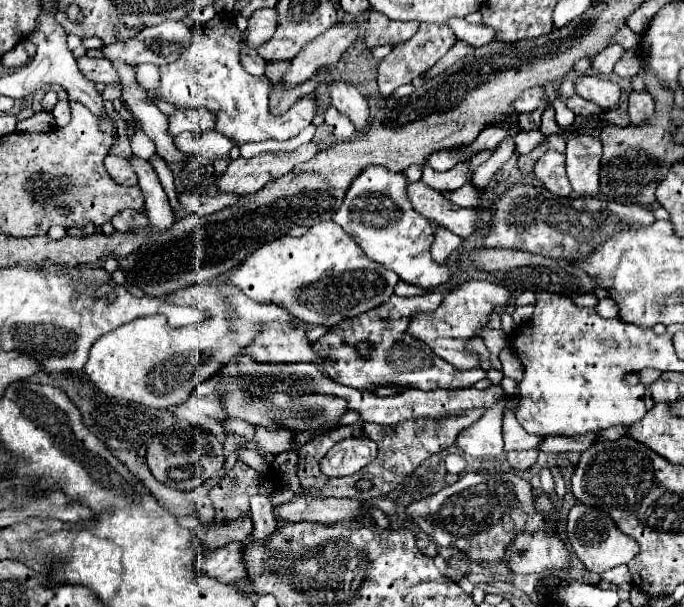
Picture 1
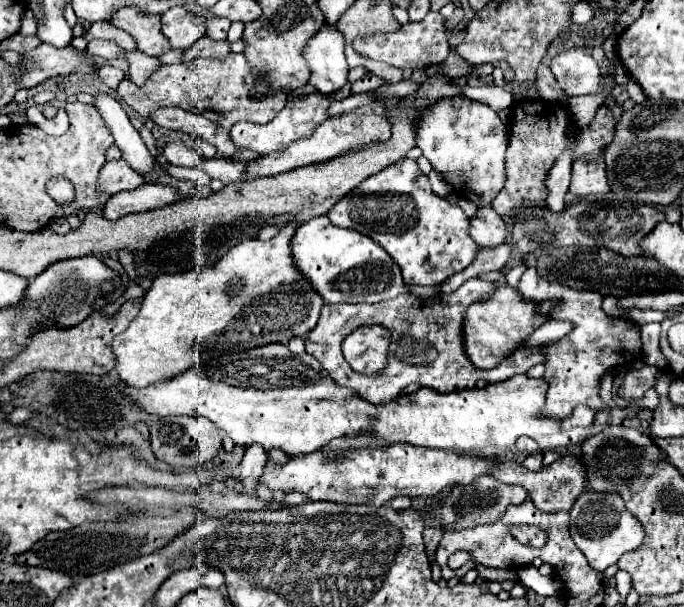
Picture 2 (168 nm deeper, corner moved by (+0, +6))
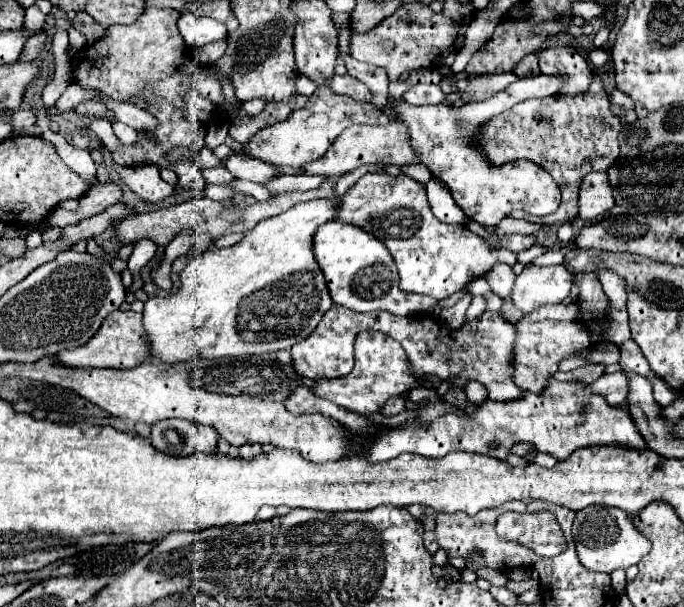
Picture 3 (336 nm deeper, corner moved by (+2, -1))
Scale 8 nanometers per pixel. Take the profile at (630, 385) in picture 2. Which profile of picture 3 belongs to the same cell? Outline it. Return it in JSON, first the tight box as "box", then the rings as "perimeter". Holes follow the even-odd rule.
{"box":[593,371,625,405],"perimeter":[[[621,371],[605,373],[593,383],[593,389],[597,389],[597,393],[601,393],[609,405],[621,405],[621,401],[625,401],[625,375]]]}

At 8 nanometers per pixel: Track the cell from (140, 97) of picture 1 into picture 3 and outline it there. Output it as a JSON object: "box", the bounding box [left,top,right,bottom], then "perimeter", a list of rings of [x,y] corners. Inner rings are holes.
{"box":[265,175,325,193],"perimeter":[[[281,175],[277,181],[265,185],[269,191],[287,193],[287,191],[309,191],[319,187],[325,181],[323,175]]]}

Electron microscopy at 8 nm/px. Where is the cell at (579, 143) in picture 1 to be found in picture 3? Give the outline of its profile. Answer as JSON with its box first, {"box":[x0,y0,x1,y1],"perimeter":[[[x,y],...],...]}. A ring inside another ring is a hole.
{"box":[579,173,615,221],"perimeter":[[[589,173],[579,189],[579,217],[595,221],[615,205],[607,173]]]}

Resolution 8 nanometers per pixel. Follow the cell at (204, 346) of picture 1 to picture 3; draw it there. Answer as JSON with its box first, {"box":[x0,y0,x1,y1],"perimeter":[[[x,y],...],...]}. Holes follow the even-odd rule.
{"box":[143,197,337,363],"perimeter":[[[337,197],[297,203],[289,211],[269,217],[253,227],[239,243],[225,249],[209,249],[191,261],[181,273],[181,287],[169,297],[151,297],[143,309],[143,325],[151,339],[151,353],[161,363],[181,363],[195,357],[221,359],[239,355],[263,355],[291,349],[313,333],[325,311],[333,305],[323,271],[313,253],[313,235],[319,225],[337,215]]]}

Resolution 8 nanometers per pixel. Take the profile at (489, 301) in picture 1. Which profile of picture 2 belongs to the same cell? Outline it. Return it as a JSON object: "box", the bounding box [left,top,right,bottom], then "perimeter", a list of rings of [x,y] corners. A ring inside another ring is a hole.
{"box":[463,284,549,368],"perimeter":[[[495,284],[495,290],[485,300],[473,302],[465,310],[463,318],[463,348],[469,362],[477,368],[493,368],[497,366],[505,354],[521,344],[535,328],[539,328],[543,322],[547,322],[549,316],[535,314],[535,304],[527,302],[517,288],[511,288],[509,284]]]}

